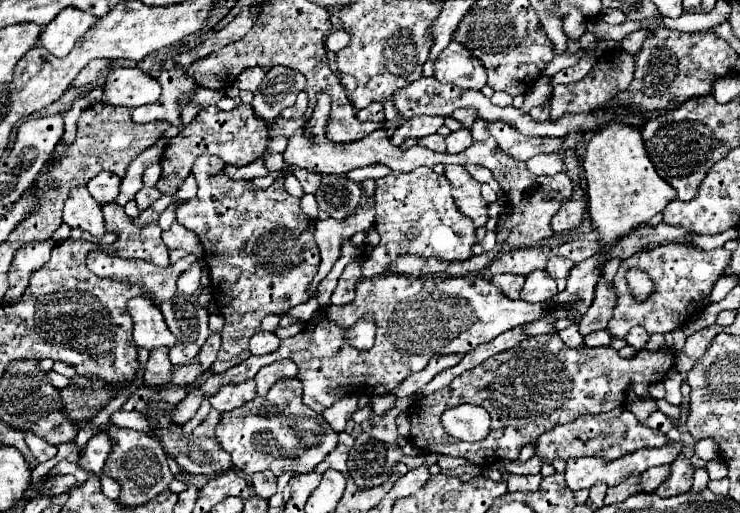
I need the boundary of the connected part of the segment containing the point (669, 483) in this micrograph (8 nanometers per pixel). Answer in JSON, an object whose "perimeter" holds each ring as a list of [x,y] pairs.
{"perimeter":[[[681,453],[676,460],[670,464],[671,476],[661,484],[659,490],[655,490],[659,496],[675,496],[681,492],[689,492],[693,484],[694,468],[689,459]]]}

